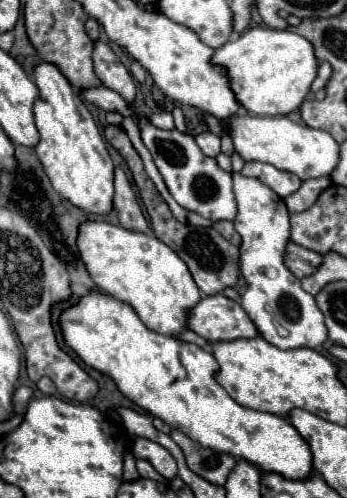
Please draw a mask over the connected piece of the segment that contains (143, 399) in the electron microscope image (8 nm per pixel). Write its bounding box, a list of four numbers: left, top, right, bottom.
[61,291,313,481]

